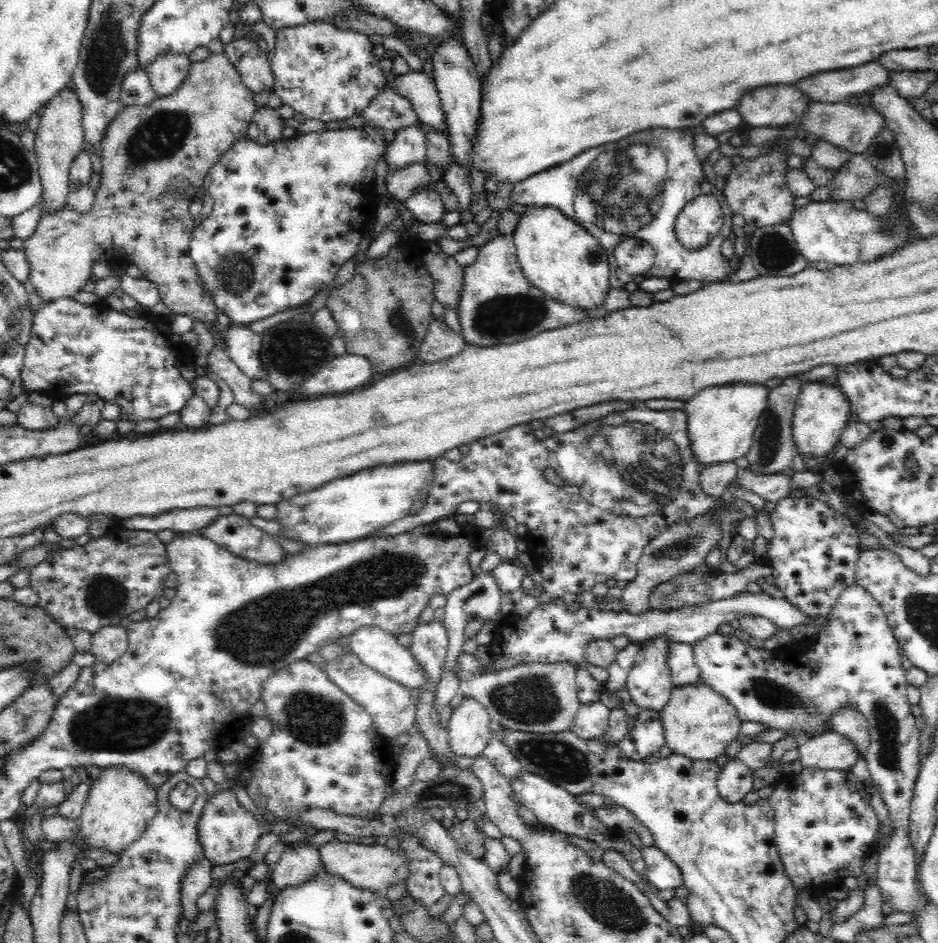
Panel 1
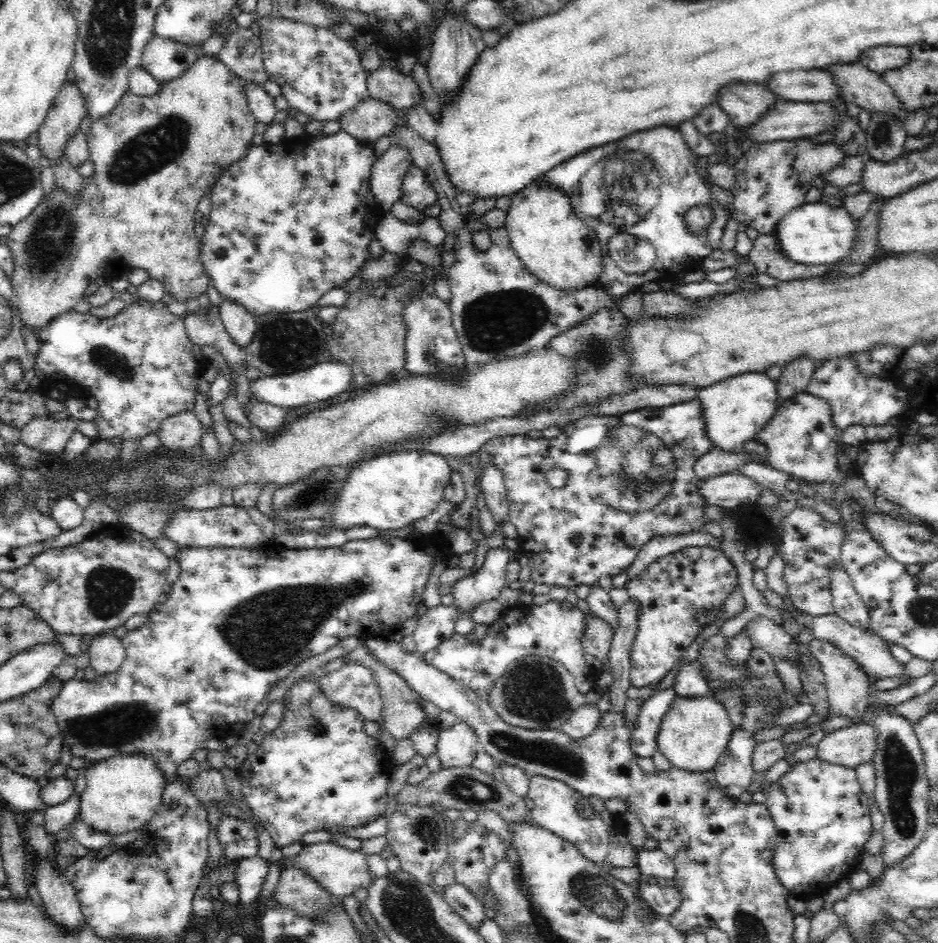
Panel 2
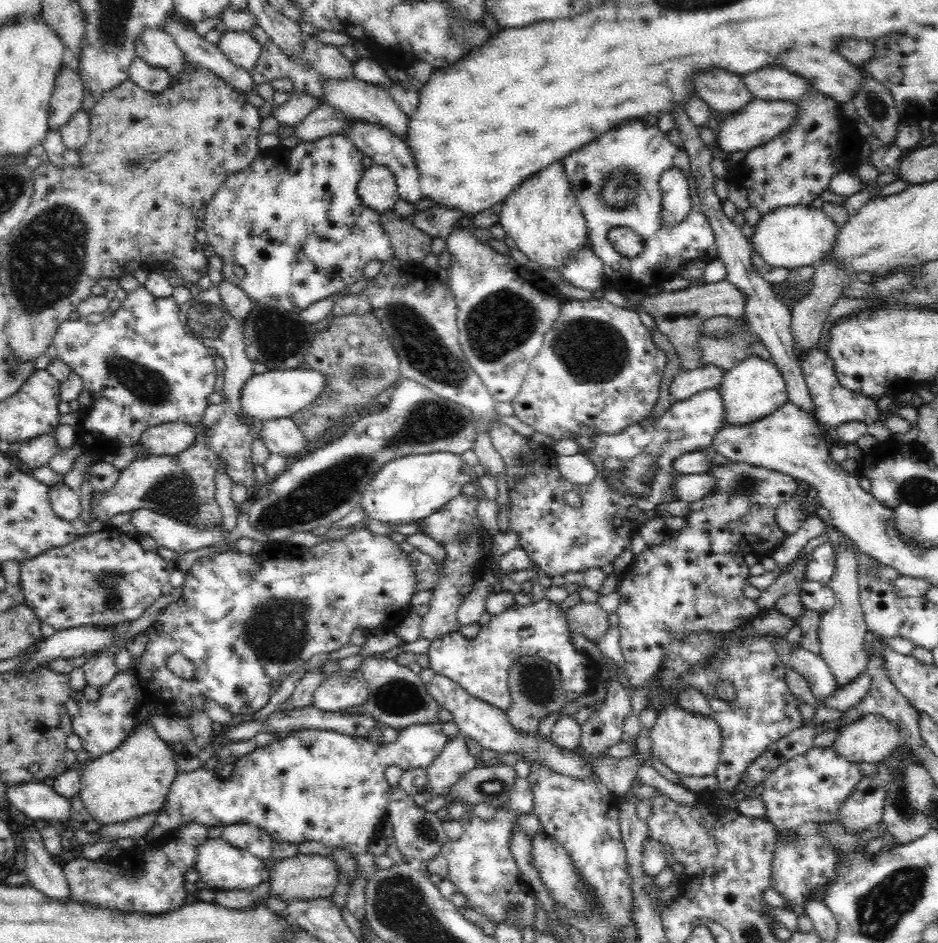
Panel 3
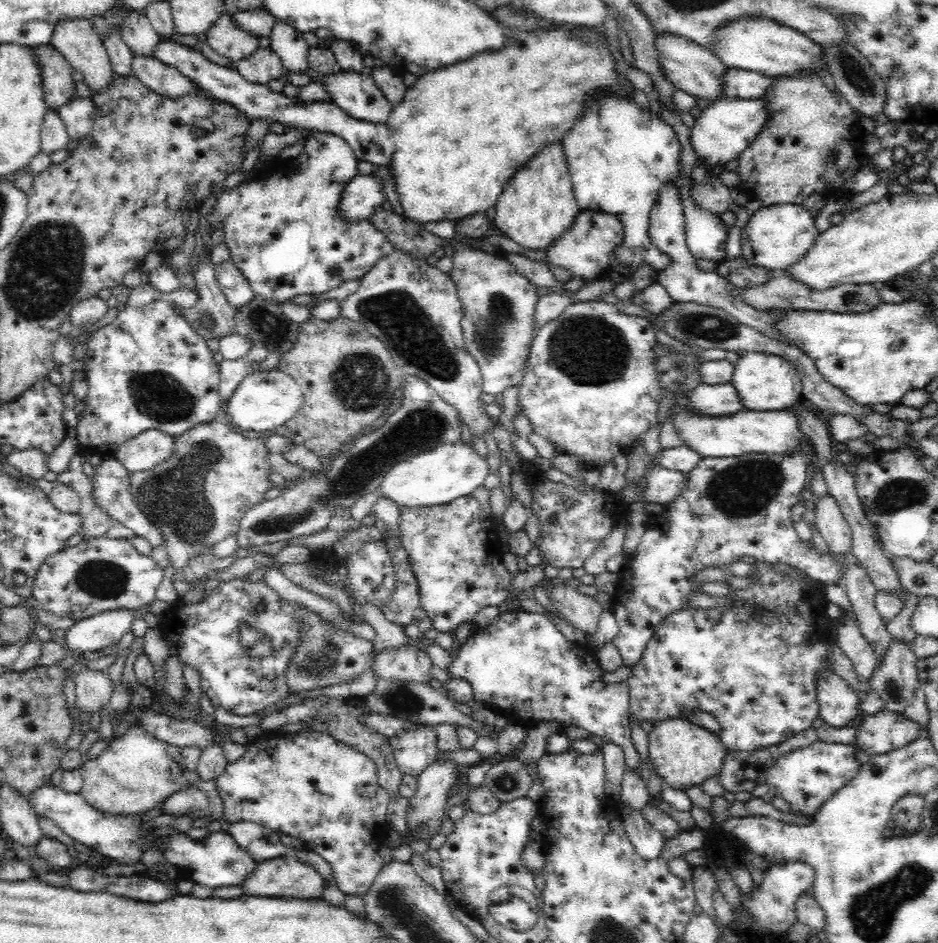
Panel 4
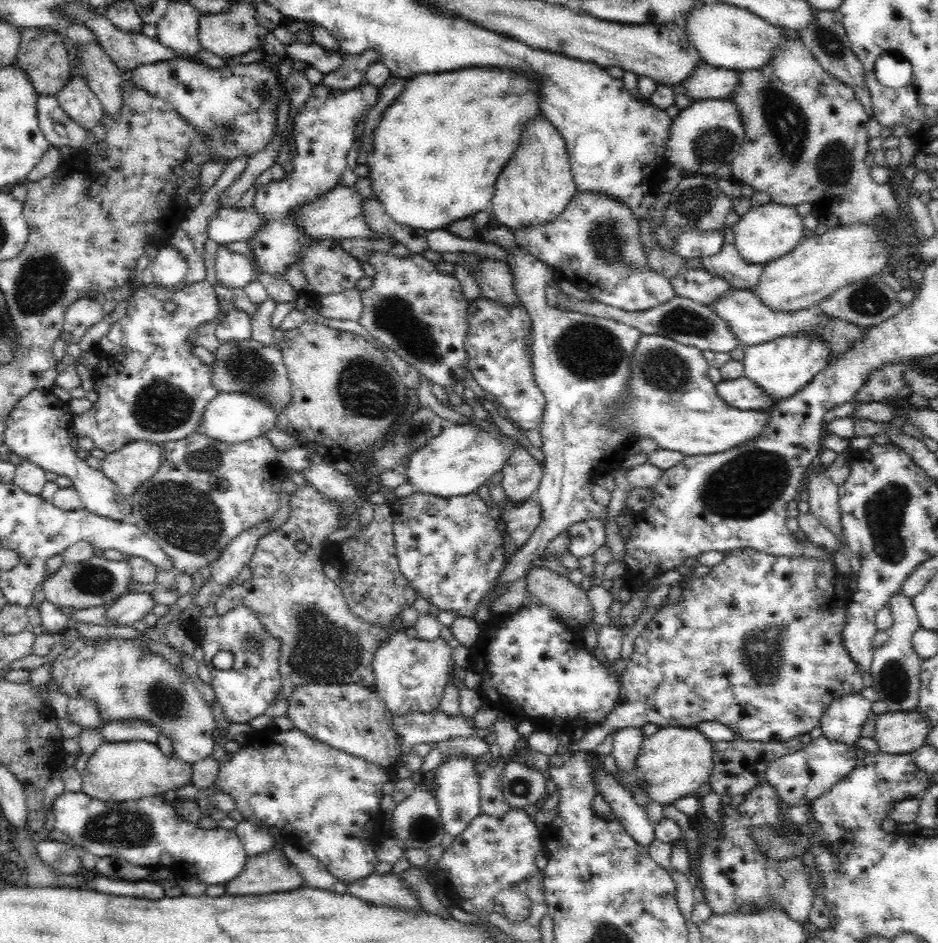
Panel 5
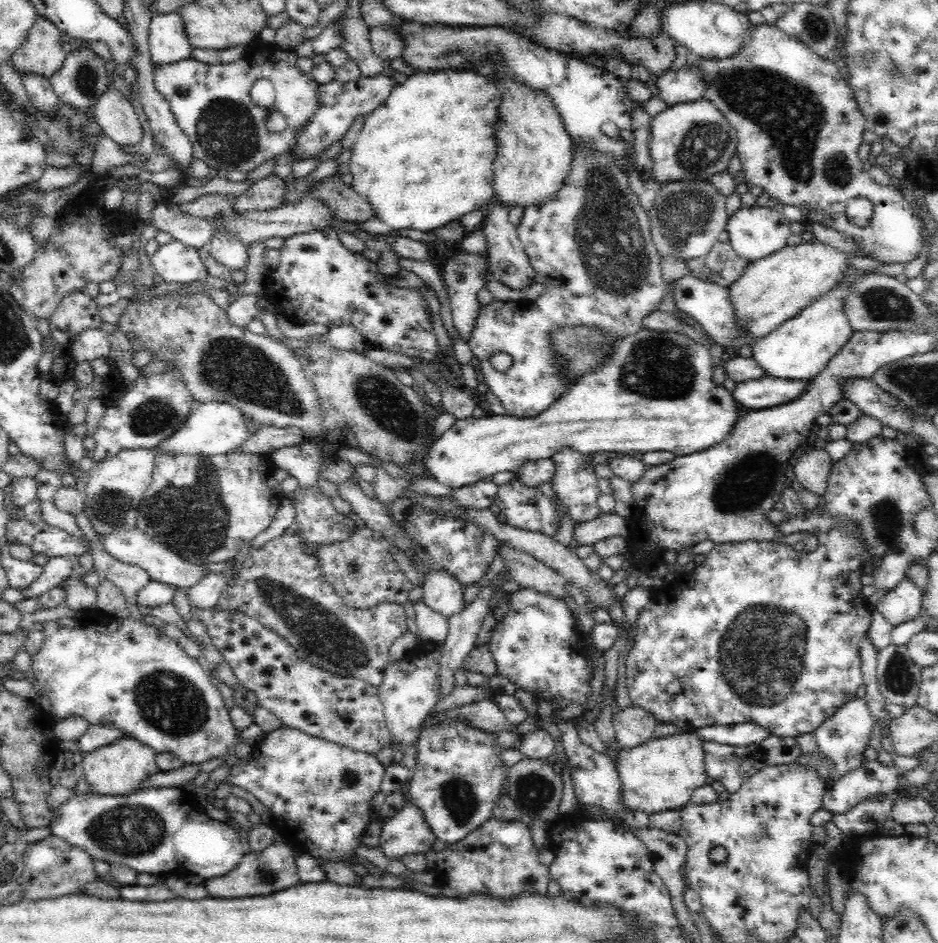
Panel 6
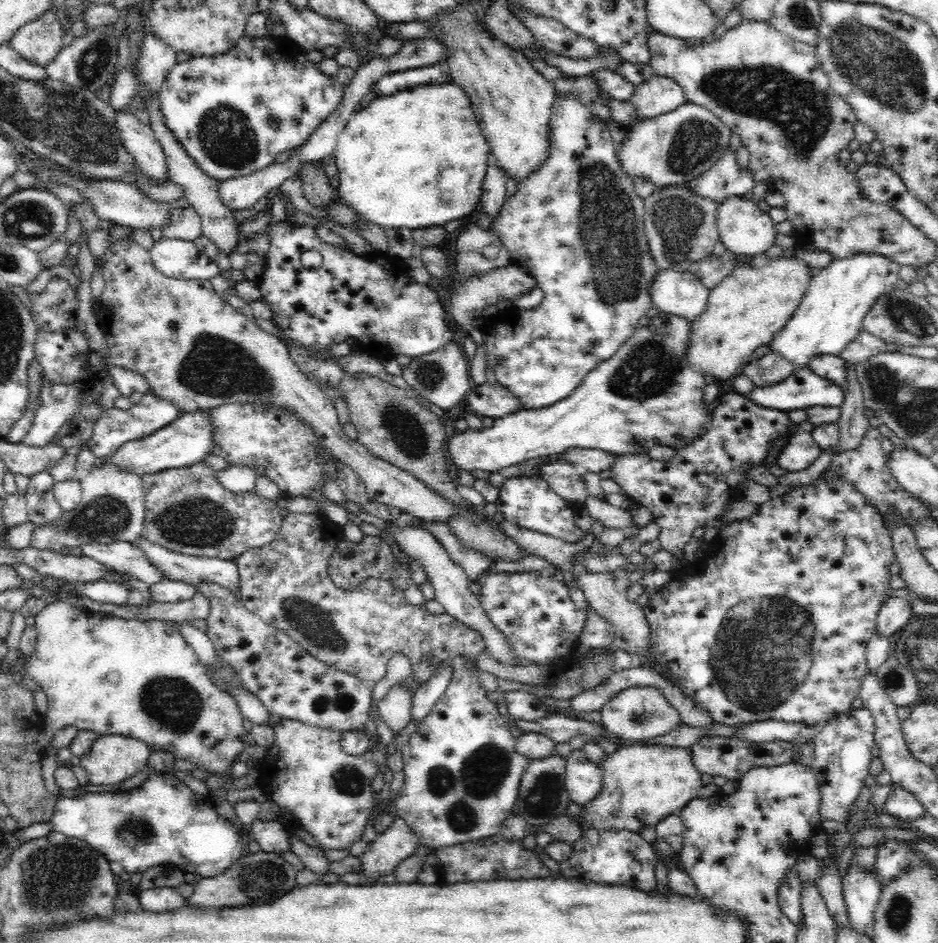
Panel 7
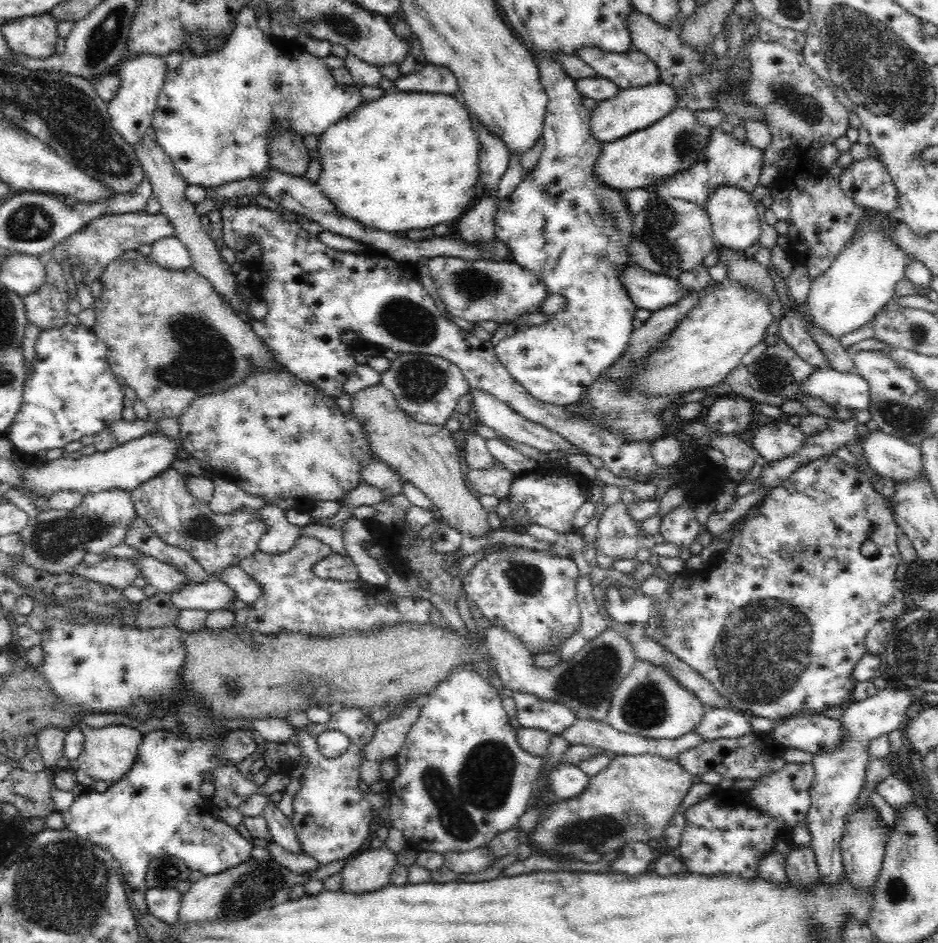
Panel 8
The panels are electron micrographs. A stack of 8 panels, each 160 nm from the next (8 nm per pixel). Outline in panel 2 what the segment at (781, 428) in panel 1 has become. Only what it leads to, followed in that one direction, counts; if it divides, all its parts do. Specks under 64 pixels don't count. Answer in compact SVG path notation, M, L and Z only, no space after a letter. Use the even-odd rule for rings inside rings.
M800 356L800 360L792 360L783 367L780 377L776 380L777 395L779 402L784 402L786 398L796 396L796 394L804 393L806 385L810 382L814 370L816 370L815 362L807 356Z

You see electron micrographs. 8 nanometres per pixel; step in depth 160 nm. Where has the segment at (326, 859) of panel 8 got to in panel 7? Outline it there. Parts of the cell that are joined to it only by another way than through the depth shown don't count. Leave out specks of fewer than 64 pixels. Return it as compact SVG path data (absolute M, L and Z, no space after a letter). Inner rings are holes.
M276 719L273 724L275 742L268 748L265 759L259 769L259 784L266 796L270 796L280 808L286 808L298 824L317 842L318 848L329 850L347 849L354 842L362 840L362 832L368 824L375 808L372 782L376 776L376 769L372 756L380 745L379 736L374 732L366 732L369 745L361 755L348 755L340 747L342 732L337 728L320 728L296 720Z

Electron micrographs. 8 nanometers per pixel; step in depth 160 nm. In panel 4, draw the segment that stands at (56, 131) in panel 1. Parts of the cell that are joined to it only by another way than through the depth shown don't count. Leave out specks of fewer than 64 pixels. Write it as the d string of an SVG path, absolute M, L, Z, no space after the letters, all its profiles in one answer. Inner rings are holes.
M51 43L32 47L32 54L40 63L43 78L43 100L47 109L57 111L75 98L75 82L71 78L71 66Z

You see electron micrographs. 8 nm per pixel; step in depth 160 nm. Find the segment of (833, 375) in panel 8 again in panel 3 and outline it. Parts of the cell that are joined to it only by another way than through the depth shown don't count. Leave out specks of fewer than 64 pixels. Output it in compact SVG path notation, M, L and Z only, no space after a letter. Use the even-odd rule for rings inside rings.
M719 387L697 392L677 401L662 416L650 419L646 417L639 423L631 424L617 435L594 435L594 450L581 450L595 464L598 474L588 485L578 486L567 481L556 466L557 455L550 446L526 440L509 425L495 420L490 426L490 436L494 448L505 462L506 484L509 490L510 524L509 527L520 535L519 546L526 550L533 565L531 570L554 577L578 572L588 568L601 568L604 564L614 563L616 556L630 546L630 536L652 516L654 508L662 502L674 502L674 493L670 490L672 478L675 478L672 464L684 452L696 452L710 448L714 434L724 426L723 400ZM570 490L579 490L583 504L573 508L564 503L564 494Z

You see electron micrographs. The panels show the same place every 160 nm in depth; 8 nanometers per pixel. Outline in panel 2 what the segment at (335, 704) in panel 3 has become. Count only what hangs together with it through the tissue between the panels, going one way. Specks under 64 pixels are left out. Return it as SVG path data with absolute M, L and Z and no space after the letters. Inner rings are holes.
M348 663L343 668L327 672L320 679L320 693L328 698L328 701L345 707L356 709L365 720L380 723L383 718L382 703L380 703L379 686L372 677L372 670L361 664Z

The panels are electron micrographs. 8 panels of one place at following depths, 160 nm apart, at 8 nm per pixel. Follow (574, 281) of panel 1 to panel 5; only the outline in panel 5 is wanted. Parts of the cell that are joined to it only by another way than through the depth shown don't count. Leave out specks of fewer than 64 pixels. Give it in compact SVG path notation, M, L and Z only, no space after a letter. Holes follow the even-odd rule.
M542 112L524 124L524 129L520 132L520 144L516 146L514 154L506 163L497 179L489 212L496 222L511 228L512 232L522 226L539 226L542 222L550 222L552 218L557 218L576 193L576 182L569 163L566 141Z

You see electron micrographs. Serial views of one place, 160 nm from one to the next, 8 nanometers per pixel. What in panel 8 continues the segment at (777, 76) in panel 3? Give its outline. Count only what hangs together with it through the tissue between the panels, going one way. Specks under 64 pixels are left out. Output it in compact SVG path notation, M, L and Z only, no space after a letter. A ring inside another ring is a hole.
M652 83L644 87L628 87L619 90L613 98L598 101L596 107L590 111L590 133L600 145L606 144L624 135L632 134L637 130L644 130L652 123L660 121L667 116L676 106L675 90L664 83Z

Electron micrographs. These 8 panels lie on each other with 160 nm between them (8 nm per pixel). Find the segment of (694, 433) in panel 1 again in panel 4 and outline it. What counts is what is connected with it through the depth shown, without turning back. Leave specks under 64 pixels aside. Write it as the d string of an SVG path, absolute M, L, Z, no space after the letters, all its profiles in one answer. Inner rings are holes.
M762 352L743 353L733 366L733 388L739 394L745 410L777 411L793 409L802 398L802 381L797 366L785 356Z

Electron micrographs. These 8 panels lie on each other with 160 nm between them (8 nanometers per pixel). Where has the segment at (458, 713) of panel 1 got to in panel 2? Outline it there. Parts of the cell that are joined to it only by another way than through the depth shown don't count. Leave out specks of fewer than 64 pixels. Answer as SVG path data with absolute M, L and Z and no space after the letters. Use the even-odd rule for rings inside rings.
M464 721L439 729L436 755L442 769L472 766L479 748L474 731Z

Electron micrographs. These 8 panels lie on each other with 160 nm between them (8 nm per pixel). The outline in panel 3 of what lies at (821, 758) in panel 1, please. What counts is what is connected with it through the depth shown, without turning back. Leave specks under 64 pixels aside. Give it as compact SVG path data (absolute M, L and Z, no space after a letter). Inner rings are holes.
M864 714L838 733L832 749L850 762L880 762L903 744L901 732L880 714Z

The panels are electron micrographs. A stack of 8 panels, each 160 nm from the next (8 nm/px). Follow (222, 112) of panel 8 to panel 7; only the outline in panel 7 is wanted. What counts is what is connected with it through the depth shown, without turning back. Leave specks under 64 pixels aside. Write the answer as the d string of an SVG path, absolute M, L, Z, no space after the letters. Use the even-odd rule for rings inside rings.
M244 36L226 53L190 57L187 62L172 66L157 97L164 125L174 135L176 142L184 148L182 151L186 151L186 155L190 156L204 175L220 182L256 173L273 164L280 152L288 149L294 151L303 145L320 124L340 106L343 88L334 77L320 72L318 64L307 58L307 52L297 48L286 36L279 40L274 40L271 36L267 39ZM270 100L294 102L292 116L288 120L279 120L278 124L270 124Z

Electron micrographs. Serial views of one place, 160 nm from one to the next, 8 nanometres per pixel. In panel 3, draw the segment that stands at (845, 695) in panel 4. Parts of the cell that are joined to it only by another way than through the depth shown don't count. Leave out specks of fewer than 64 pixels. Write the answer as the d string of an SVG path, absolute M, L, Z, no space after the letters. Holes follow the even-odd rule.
M780 639L778 644L778 655L780 661L792 670L797 670L798 674L808 682L808 686L816 698L817 702L825 703L837 690L837 682L834 674L822 656L812 654L804 648L792 650L786 639Z

